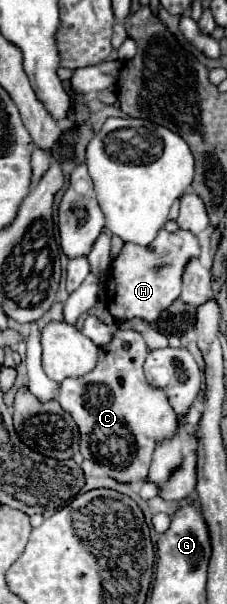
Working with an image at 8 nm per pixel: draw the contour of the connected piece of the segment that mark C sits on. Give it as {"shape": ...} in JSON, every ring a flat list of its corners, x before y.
{"shape":[[117,330,113,340,107,346,99,348,99,360,91,372,79,378,65,378,61,382,59,404,77,422,77,428,81,434,83,458,109,466,107,474,117,482,145,482,155,446,159,446,159,442,167,438,173,438,179,432,179,418,175,410,171,410,171,404,167,402,167,394,163,394,163,390,153,388,147,382,147,376,143,372,147,352,149,348,143,342,143,336,139,332]]}

